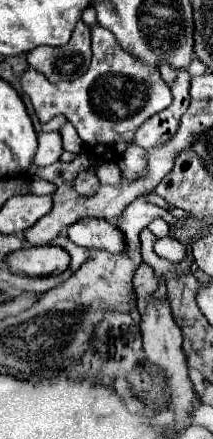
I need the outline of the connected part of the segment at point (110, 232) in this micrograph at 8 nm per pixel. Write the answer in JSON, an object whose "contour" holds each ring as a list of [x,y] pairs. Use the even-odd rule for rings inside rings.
{"contour":[[[83,218],[67,228],[67,236],[85,248],[103,248],[109,252],[121,252],[125,248],[125,234],[109,220]]]}

